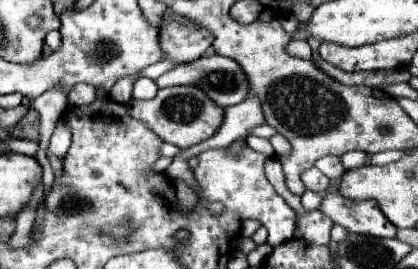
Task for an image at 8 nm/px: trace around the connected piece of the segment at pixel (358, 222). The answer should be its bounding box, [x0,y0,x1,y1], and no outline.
[320,190,398,238]

